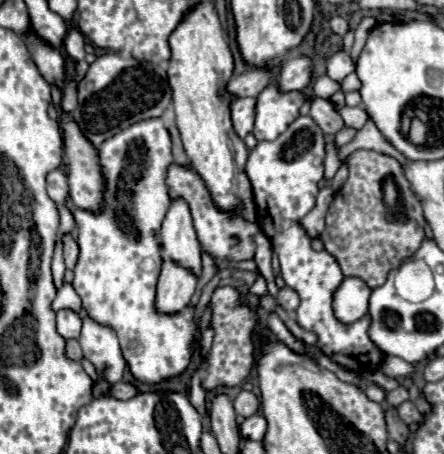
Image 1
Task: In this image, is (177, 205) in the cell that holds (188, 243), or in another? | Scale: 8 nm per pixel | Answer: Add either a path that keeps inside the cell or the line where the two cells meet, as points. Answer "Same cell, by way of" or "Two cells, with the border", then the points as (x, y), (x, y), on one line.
Same cell, by way of (183, 239), (186, 220)

